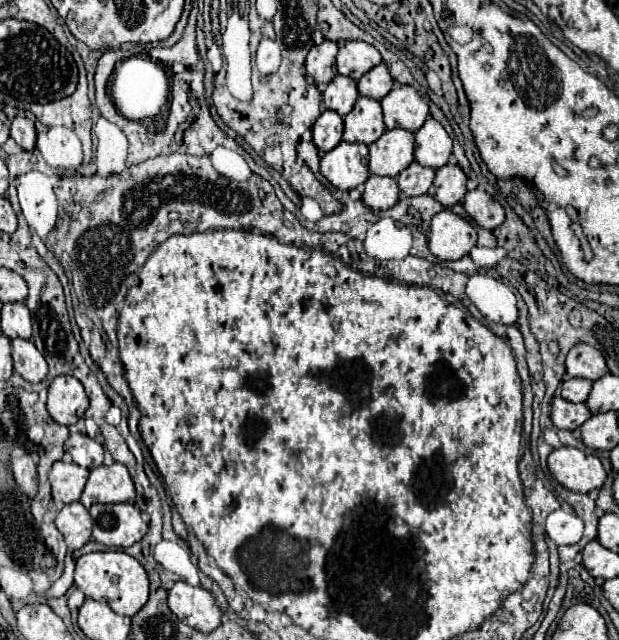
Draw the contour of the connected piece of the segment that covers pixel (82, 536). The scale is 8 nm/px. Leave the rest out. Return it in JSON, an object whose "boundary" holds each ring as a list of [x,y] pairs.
{"boundary":[[[72,502],[66,504],[56,516],[56,528],[62,532],[68,550],[74,552],[90,540],[92,518],[88,516],[88,510],[80,502]]]}

